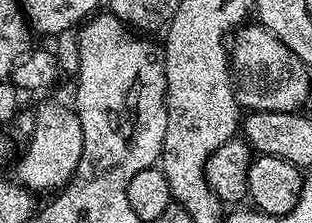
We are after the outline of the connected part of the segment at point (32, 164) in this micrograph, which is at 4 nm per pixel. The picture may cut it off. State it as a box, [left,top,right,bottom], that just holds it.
[18,100,83,192]

